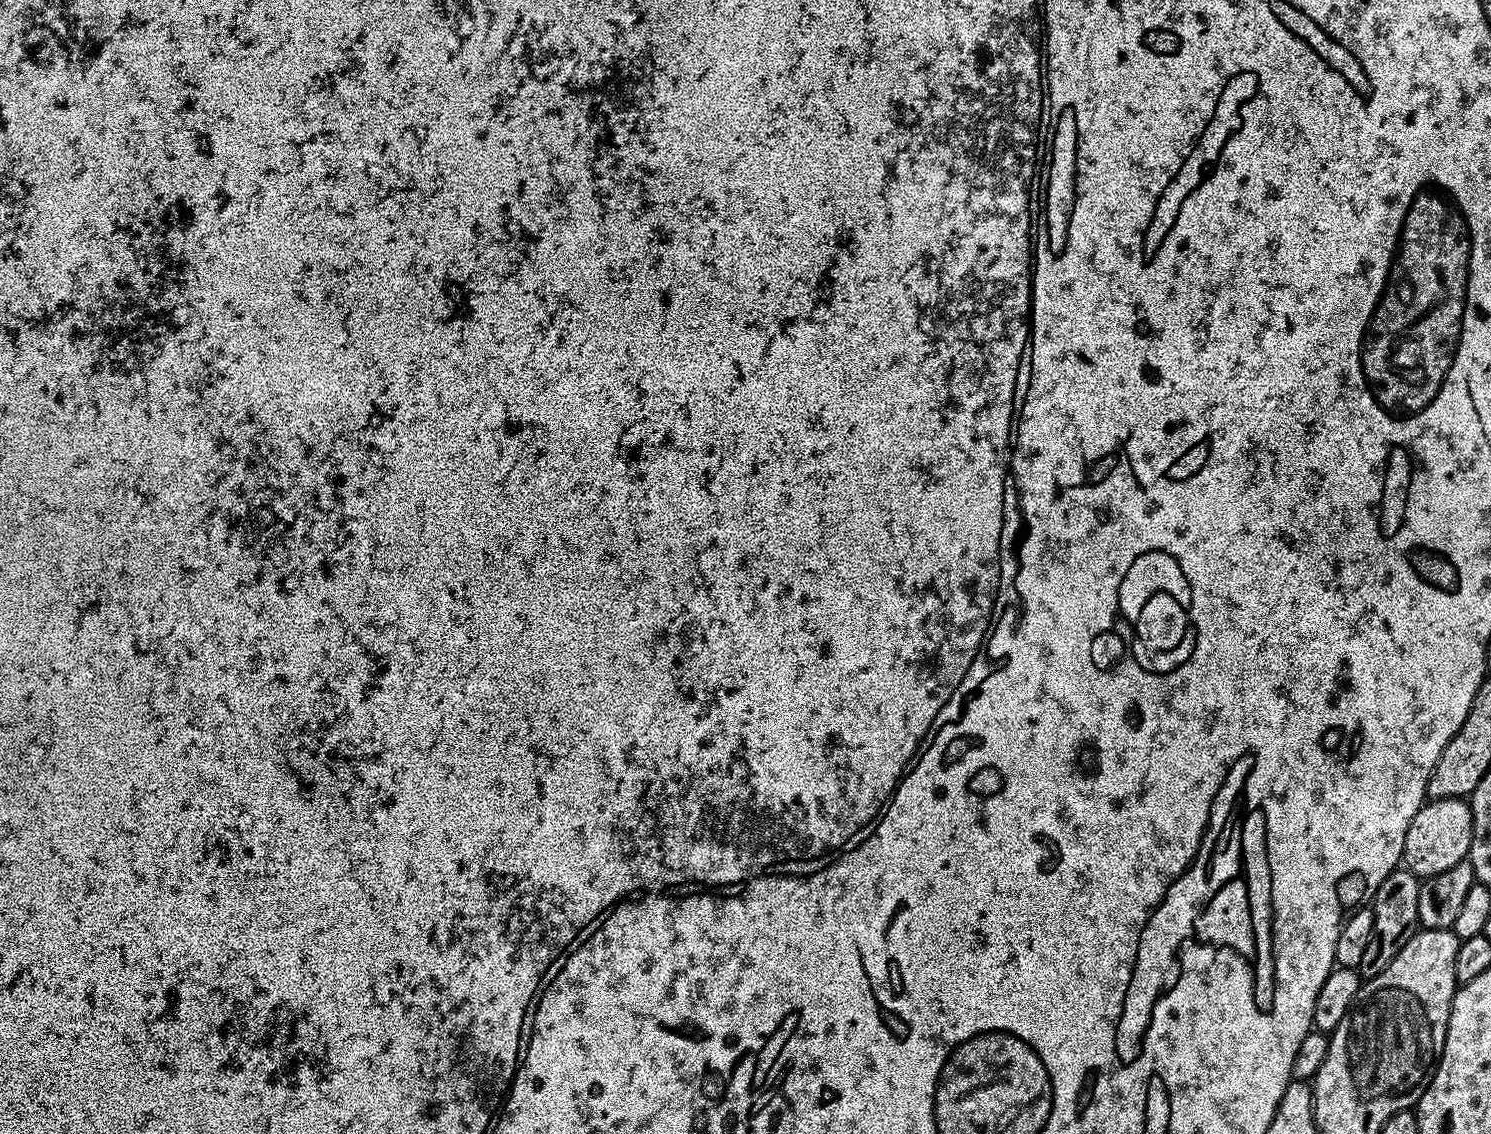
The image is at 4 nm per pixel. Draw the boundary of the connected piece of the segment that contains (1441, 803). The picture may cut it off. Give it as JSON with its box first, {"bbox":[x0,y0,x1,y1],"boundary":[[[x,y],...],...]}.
{"bbox":[1403,800,1474,878],"boundary":[[[1434,800],[1425,803],[1418,818],[1410,822],[1403,863],[1407,871],[1421,878],[1446,874],[1446,870],[1454,870],[1454,866],[1467,861],[1473,834],[1474,818],[1468,800]]]}

